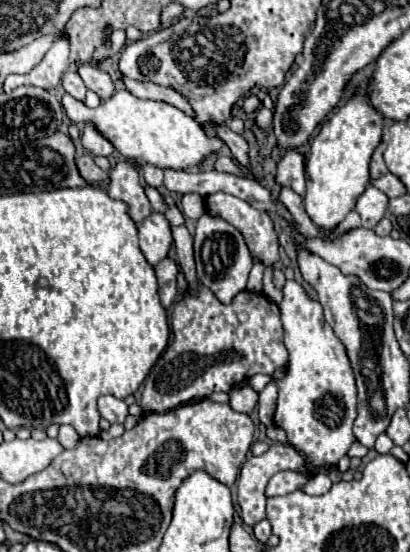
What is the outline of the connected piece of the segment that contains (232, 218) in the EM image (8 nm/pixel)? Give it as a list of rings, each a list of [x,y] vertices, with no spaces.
[[[222,192],[212,194],[212,196],[206,198],[206,212],[212,214],[212,216],[220,216],[228,224],[238,228],[244,234],[244,240],[246,240],[252,256],[260,258],[266,266],[274,264],[278,260],[278,236],[276,236],[274,224],[272,224],[270,216],[266,212],[260,212],[260,210],[252,208],[248,202],[244,202],[244,200],[236,198],[236,196],[230,196],[230,194],[222,194]]]

